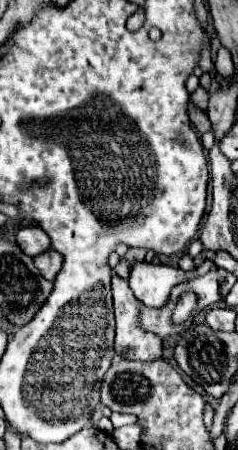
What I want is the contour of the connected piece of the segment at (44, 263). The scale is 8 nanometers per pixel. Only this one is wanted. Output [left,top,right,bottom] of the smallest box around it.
[34,249,62,281]

